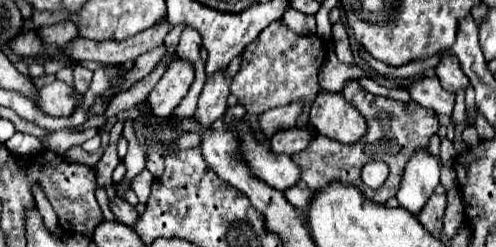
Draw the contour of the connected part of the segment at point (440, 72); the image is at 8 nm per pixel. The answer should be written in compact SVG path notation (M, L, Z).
M445 50L443 52L439 52L441 54L441 62L435 66L435 74L437 74L437 78L441 80L441 86L445 88L445 90L449 90L449 92L457 92L459 88L467 88L467 84L469 84L469 80L467 80L467 76L461 72L461 66L459 66L459 62L455 60L455 56L453 54L447 54Z

